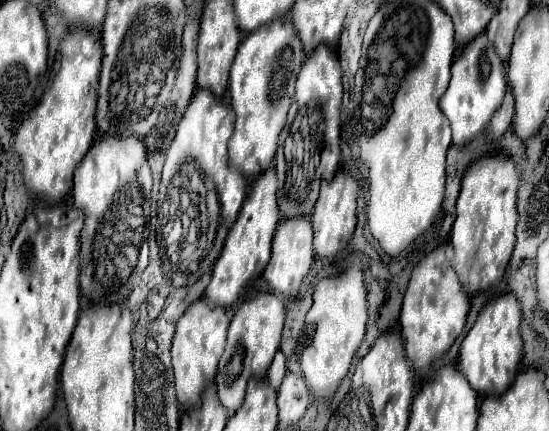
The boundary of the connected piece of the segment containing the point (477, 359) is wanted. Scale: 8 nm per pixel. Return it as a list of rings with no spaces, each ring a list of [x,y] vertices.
[[[504,293],[492,299],[480,311],[474,327],[462,341],[458,357],[458,369],[464,373],[474,391],[484,395],[502,395],[512,385],[512,379],[516,379],[522,355],[520,321],[522,321],[520,303],[512,293]]]

